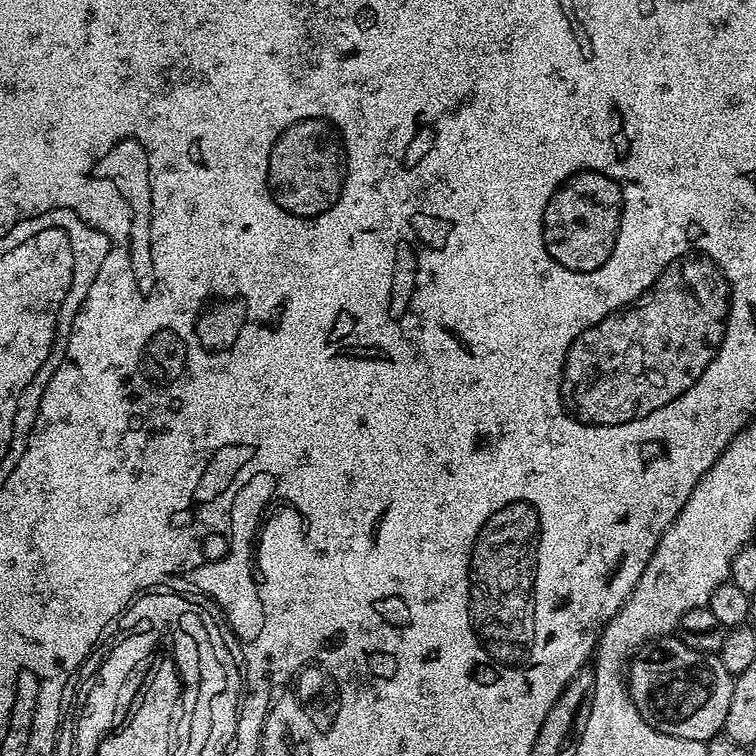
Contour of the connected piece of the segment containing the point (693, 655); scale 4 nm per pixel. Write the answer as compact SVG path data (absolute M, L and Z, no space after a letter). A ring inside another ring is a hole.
M668 638L663 641L664 660L644 660L641 664L633 663L626 672L628 696L642 714L643 720L660 733L680 737L686 741L702 741L723 731L726 713L730 710L730 694L734 694L736 681L730 670L726 670L716 652L702 652L683 639Z

